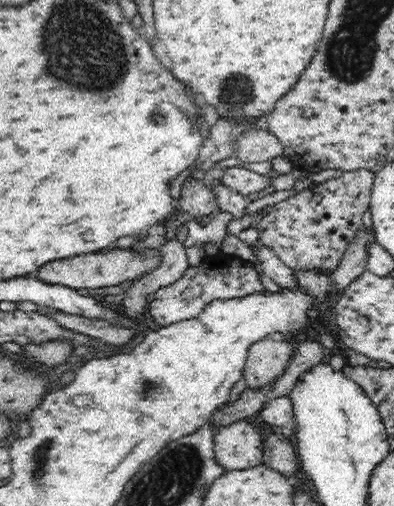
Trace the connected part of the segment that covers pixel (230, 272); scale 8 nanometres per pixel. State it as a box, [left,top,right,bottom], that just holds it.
[149,253,263,326]

